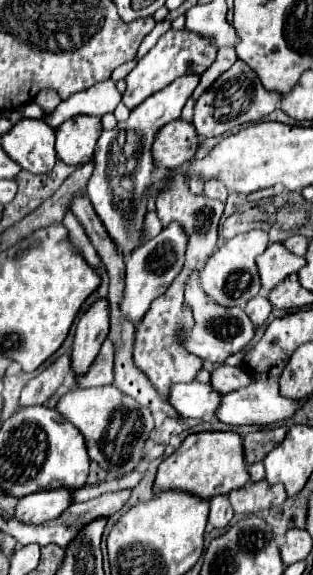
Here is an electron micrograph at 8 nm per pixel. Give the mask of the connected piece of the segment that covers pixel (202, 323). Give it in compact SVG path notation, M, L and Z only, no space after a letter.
M199 271L191 273L187 283L185 283L185 307L193 311L193 319L195 319L195 325L191 329L181 329L181 343L183 347L201 357L201 359L207 359L207 361L213 361L213 363L223 363L229 355L237 353L239 349L243 349L255 335L255 327L253 323L249 321L249 317L245 315L243 309L239 307L221 307L213 301L209 301L209 297L203 293L203 289L199 287Z

